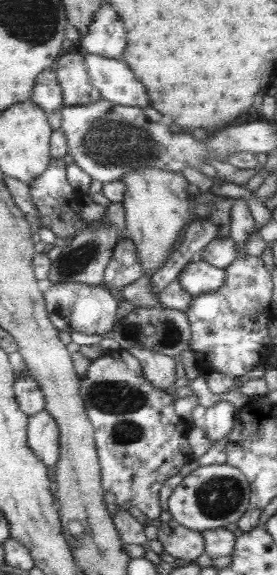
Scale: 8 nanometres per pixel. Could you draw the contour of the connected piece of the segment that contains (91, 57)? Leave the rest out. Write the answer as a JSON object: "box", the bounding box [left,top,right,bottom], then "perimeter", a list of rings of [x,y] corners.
{"box":[84,52,153,108],"perimeter":[[[84,52],[93,84],[104,93],[104,100],[137,108],[153,107],[145,83],[139,81],[127,61]]]}

